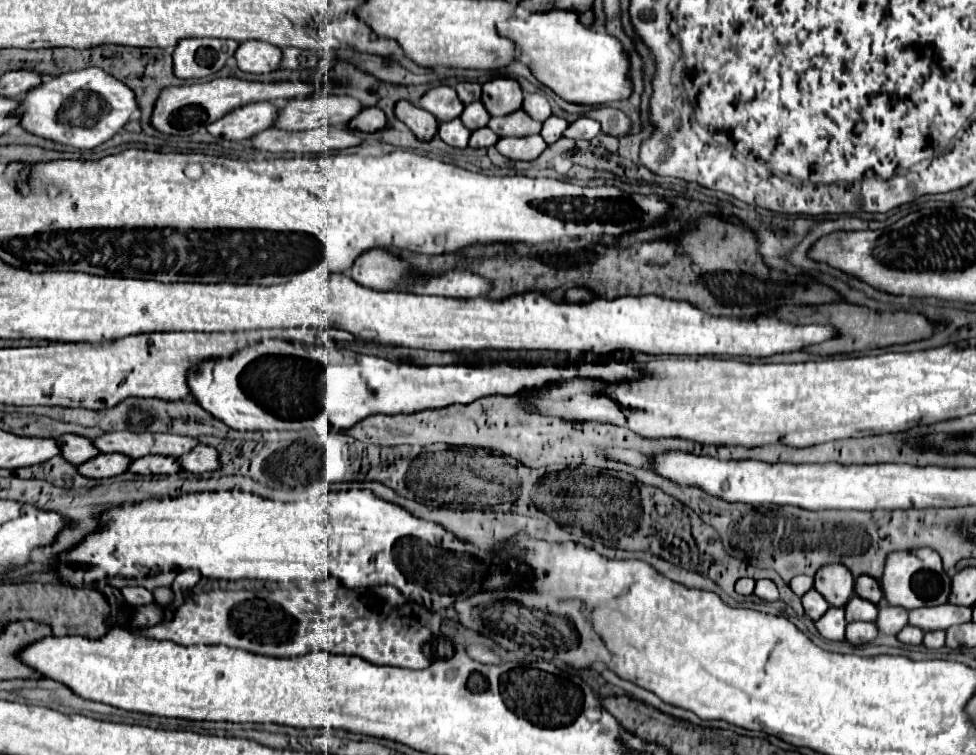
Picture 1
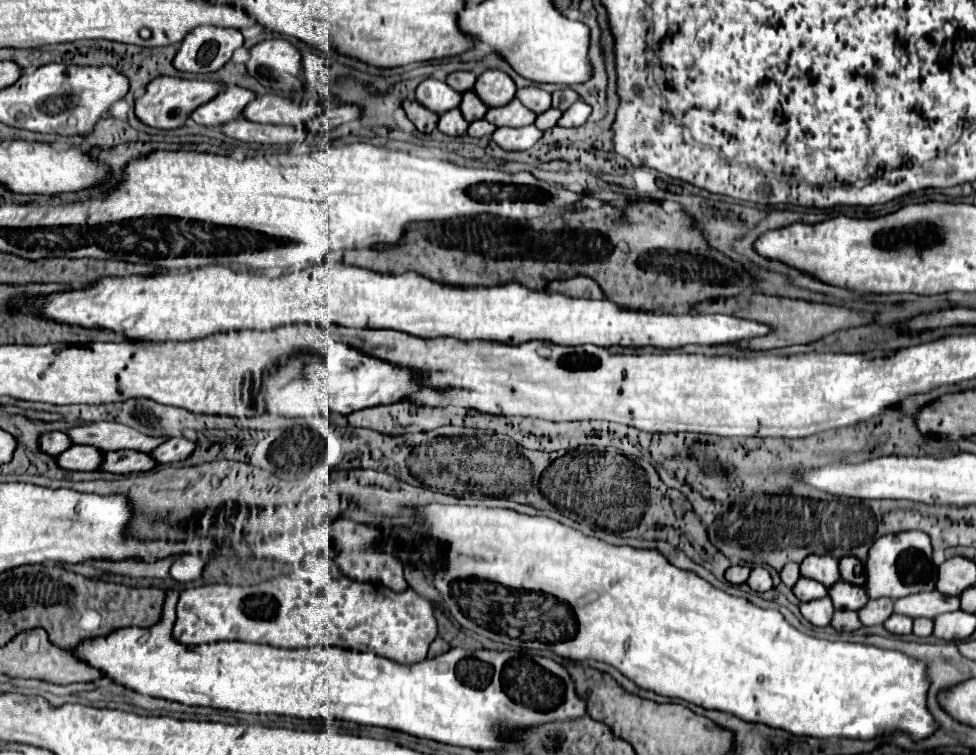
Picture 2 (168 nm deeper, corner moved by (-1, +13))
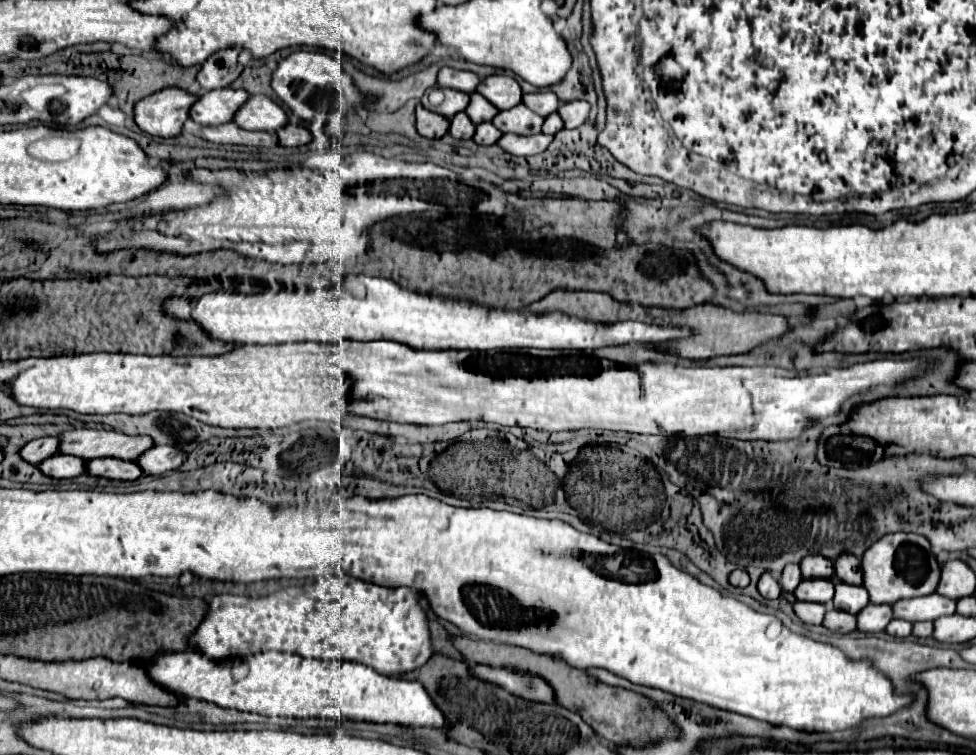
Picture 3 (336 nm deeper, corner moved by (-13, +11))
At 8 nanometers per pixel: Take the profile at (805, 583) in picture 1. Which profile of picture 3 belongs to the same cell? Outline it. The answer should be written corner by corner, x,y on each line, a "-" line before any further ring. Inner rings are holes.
787,564
787,566
783,568
779,586
781,586
781,590
785,590
785,592
793,592
793,590
799,586
801,580
803,580
803,578
801,578
799,566
797,566
797,564

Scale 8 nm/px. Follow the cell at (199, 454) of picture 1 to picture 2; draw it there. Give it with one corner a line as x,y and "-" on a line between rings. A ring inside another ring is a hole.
169,438
167,442
163,442
159,448
155,448
151,452
151,456
159,462
159,464
171,464
171,462
183,462
187,460
195,450
197,450
197,442
191,442
187,438

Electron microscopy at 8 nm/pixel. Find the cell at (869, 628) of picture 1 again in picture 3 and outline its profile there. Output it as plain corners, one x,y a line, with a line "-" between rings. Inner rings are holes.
829,610
827,616
823,618
823,626
829,628
831,632
839,632
839,634
849,634
855,630
855,616
841,612
841,610

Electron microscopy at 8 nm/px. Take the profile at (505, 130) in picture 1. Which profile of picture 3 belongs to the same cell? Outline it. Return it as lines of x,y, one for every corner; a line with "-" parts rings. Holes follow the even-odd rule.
517,104
509,110
499,112
491,122
503,134
505,132
511,132
511,134
541,134
543,118
537,116
535,112
531,112
525,104

